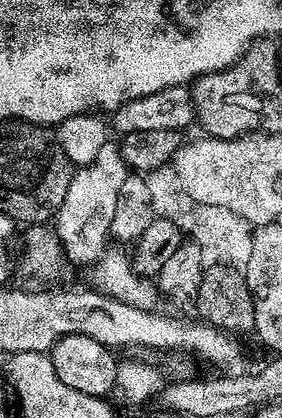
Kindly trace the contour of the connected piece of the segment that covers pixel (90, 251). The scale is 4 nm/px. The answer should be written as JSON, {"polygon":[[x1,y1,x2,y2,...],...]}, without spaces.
{"polygon":[[107,141,104,149,96,153,96,161,87,167,79,167,68,185,64,205,60,205,52,220,53,230,58,236,65,262,75,263,78,267,89,268,107,254,106,239,111,238,110,226,116,209,116,196,124,185,128,168,117,142]]}

